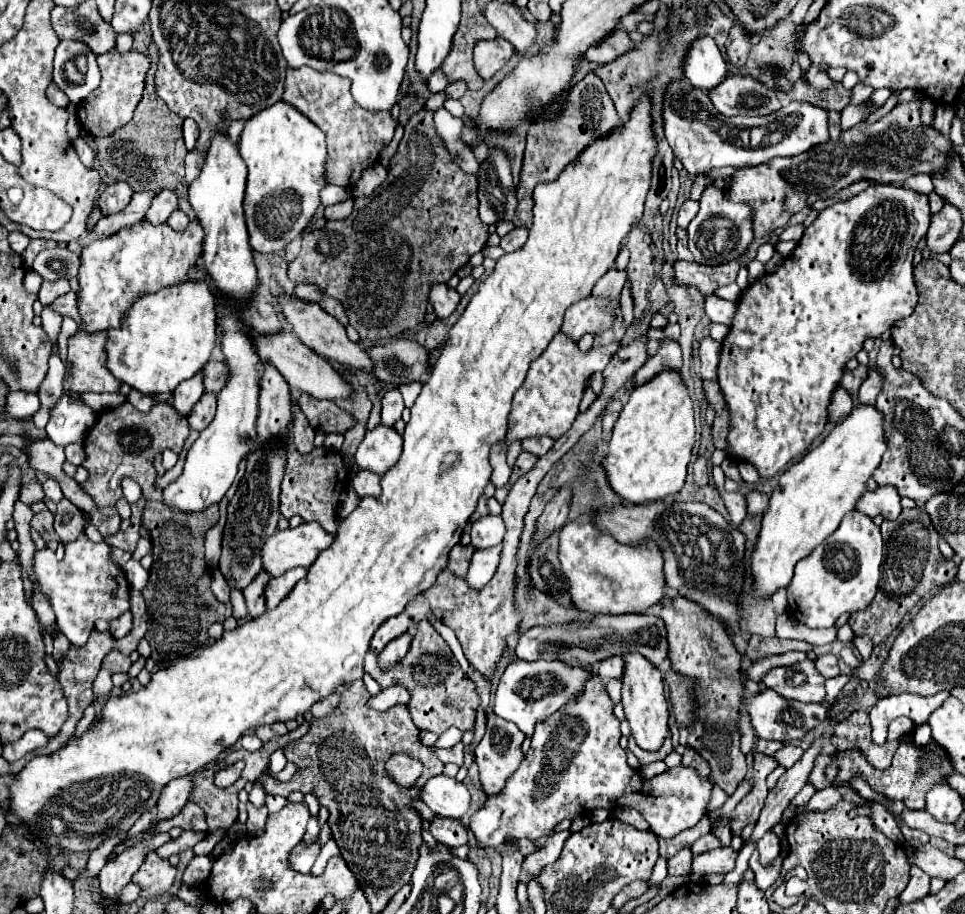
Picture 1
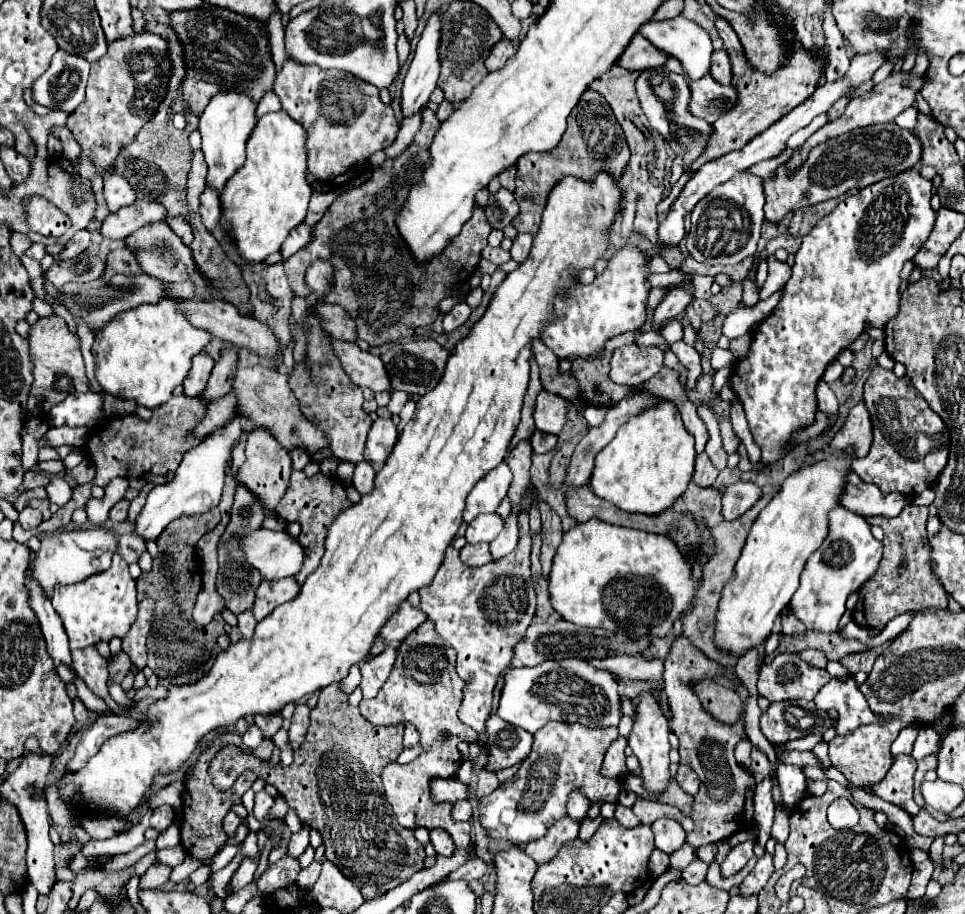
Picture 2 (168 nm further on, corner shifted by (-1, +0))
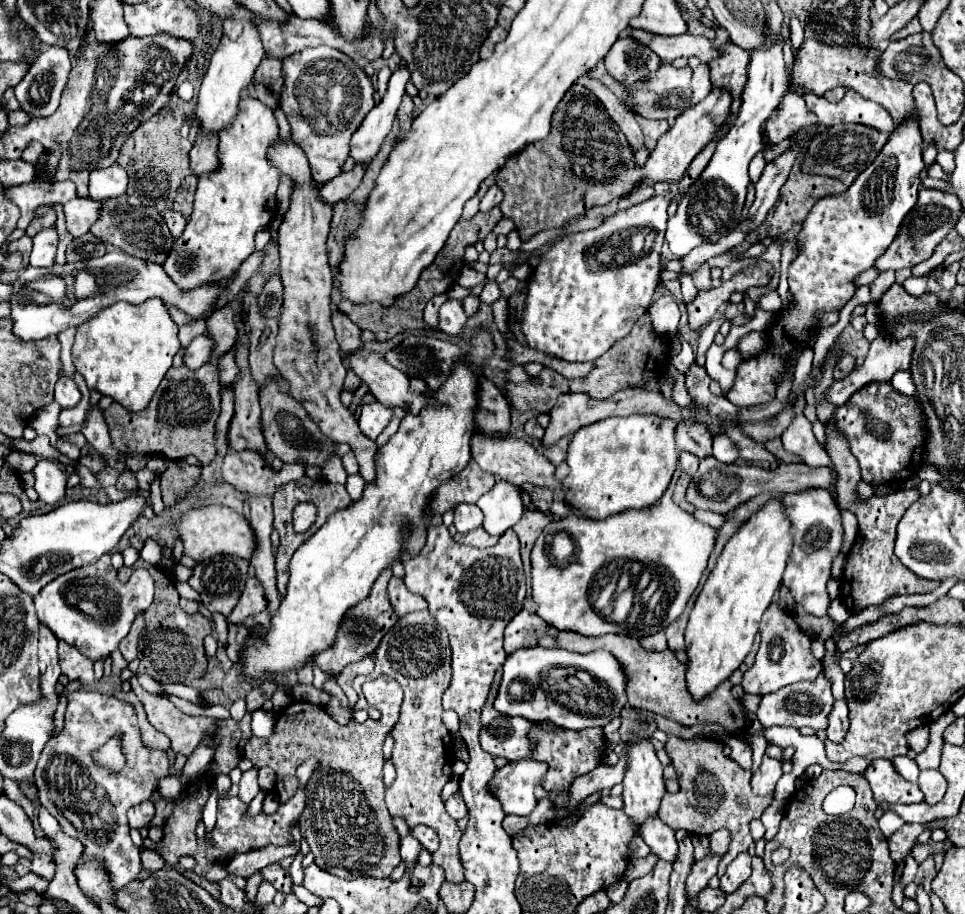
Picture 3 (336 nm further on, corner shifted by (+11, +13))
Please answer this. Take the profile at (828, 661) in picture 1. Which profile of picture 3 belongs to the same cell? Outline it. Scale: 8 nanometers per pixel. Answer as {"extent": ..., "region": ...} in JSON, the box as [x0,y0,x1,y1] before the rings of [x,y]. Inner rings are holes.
{"extent":[826,698,848,742],"region":[[[842,698],[834,702],[832,712],[828,714],[826,734],[828,734],[828,740],[840,742],[846,736],[846,732],[848,732],[848,702]]]}

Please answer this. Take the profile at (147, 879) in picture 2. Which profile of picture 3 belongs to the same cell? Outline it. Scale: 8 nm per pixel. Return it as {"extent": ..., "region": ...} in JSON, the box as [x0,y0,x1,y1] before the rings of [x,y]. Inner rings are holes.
{"extent":[142,850,164,872],"region":[[[144,850],[144,852],[142,852],[142,868],[156,872],[156,870],[164,868],[164,858],[162,858],[158,852]]]}

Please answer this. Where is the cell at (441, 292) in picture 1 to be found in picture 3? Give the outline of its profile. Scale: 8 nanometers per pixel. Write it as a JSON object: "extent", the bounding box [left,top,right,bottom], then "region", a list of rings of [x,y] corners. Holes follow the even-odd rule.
{"extent":[438,300,466,334],"region":[[[446,300],[442,306],[440,306],[440,314],[438,314],[438,324],[440,324],[440,330],[446,332],[446,334],[460,334],[462,332],[462,326],[466,322],[466,314],[462,310],[462,304],[460,300]]]}

